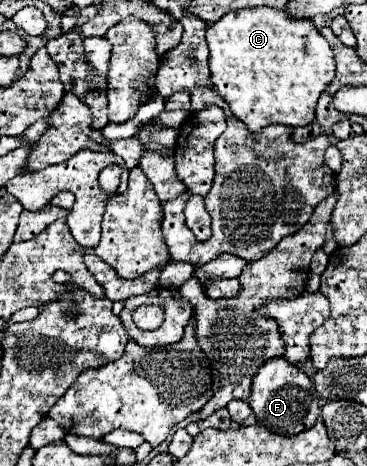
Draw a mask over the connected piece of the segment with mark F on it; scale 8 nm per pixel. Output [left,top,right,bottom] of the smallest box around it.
[250,358,320,436]

